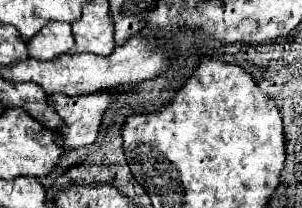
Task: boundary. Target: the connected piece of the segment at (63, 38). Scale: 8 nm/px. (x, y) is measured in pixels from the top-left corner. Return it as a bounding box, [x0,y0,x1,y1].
[27,21,73,61]

